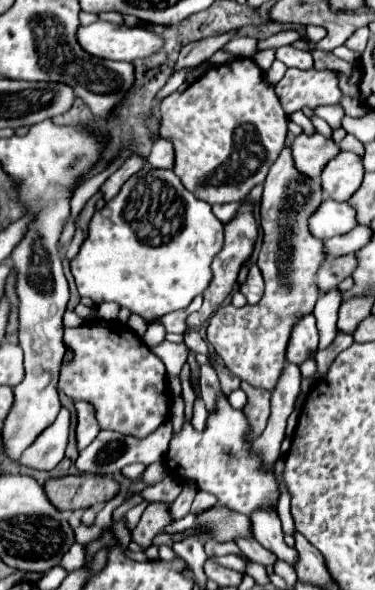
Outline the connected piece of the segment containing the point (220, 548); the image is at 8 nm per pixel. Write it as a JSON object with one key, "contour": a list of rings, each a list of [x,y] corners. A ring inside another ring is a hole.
{"contour":[[[206,540],[204,543],[204,550],[208,558],[220,557],[228,553],[234,553],[243,556],[246,561],[249,562],[235,542],[219,543],[214,542],[213,540]]]}

